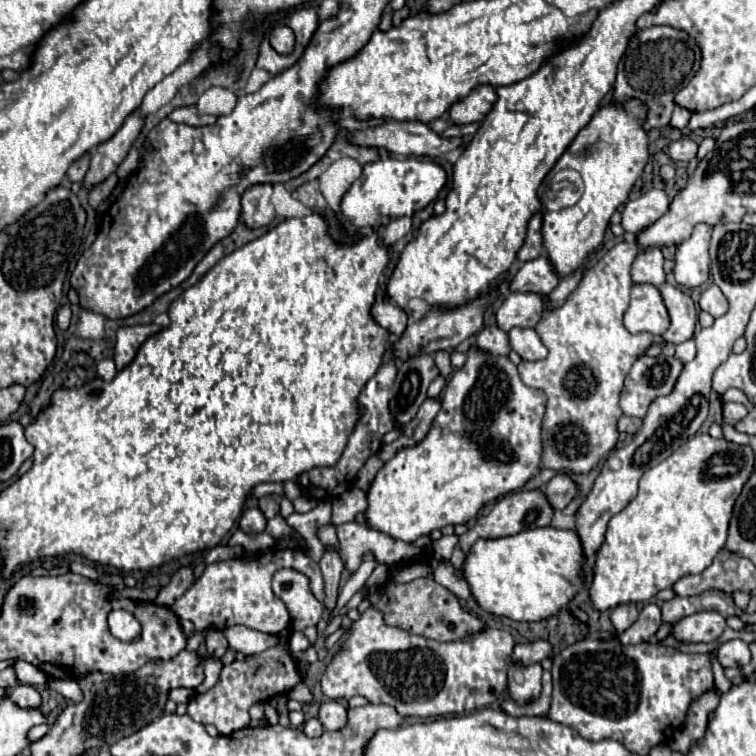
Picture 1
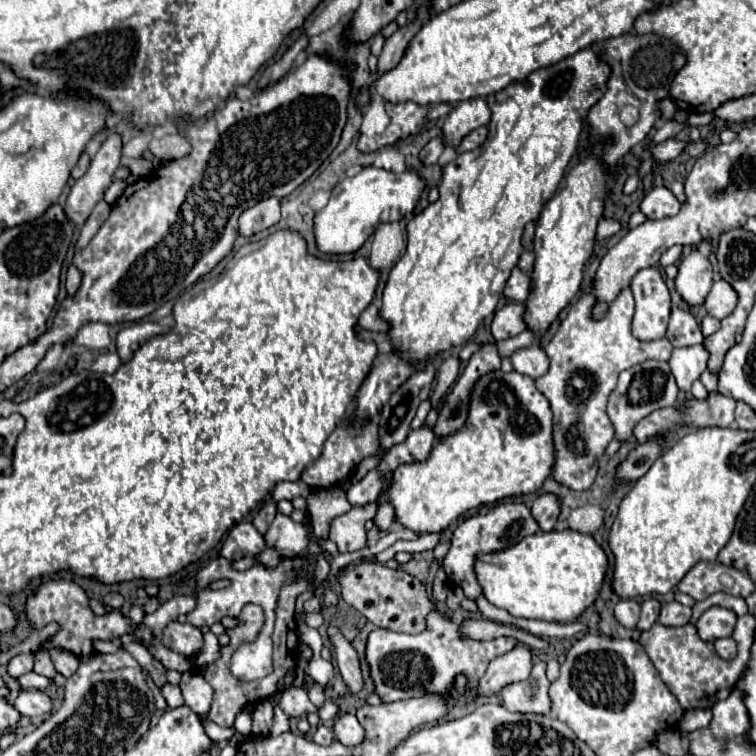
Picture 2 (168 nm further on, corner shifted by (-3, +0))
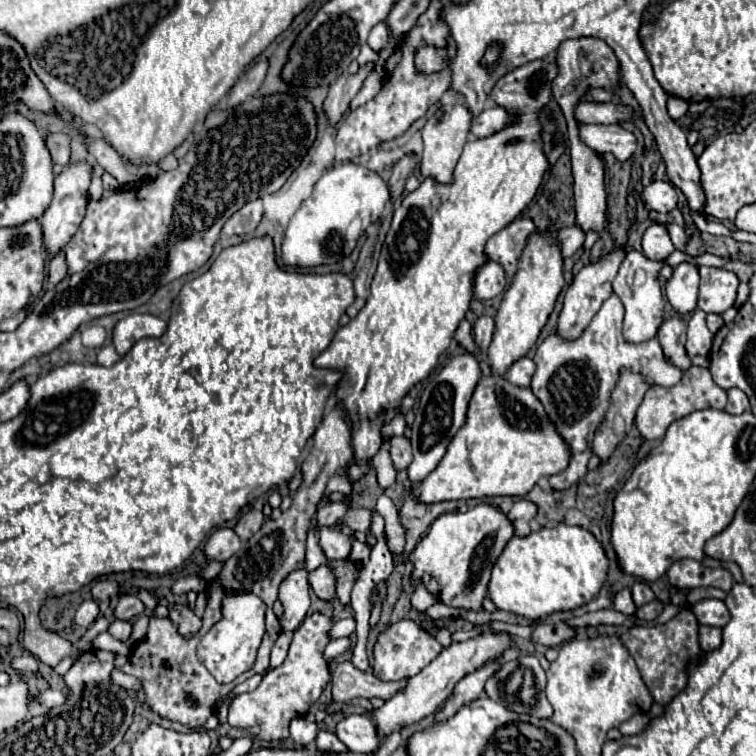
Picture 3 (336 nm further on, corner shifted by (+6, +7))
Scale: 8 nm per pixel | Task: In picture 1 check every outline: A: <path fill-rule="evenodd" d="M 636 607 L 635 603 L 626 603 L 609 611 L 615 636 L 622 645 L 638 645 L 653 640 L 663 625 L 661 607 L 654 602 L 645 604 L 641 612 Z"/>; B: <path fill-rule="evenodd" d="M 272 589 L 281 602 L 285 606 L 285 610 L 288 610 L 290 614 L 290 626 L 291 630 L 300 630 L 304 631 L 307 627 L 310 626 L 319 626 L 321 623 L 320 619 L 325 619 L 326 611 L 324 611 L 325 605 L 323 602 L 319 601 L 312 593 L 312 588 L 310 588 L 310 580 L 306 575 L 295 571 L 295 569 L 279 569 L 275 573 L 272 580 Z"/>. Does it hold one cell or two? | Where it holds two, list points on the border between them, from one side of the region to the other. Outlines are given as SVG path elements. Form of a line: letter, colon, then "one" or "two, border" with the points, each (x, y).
A: two, border (639, 612), (637, 618), (629, 627), (616, 634)
B: one

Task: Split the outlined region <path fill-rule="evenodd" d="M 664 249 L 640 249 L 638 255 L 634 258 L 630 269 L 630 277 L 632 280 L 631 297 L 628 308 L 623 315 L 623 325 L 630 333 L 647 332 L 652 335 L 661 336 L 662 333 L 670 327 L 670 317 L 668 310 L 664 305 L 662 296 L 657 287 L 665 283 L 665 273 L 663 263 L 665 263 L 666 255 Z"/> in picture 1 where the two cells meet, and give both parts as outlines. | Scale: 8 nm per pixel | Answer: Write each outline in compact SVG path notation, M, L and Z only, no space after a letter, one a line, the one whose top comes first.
M661 248L640 249L630 269L632 284L649 283L657 288L665 283L663 263L665 263L666 255L662 255L664 252Z
M633 284L623 325L630 333L647 332L661 336L670 327L670 317L655 285Z

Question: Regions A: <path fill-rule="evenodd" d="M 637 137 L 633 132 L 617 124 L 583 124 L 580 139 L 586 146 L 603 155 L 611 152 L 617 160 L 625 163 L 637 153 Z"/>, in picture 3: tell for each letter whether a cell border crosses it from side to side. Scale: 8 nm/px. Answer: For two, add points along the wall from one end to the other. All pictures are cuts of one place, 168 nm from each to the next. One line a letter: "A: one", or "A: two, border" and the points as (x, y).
A: one

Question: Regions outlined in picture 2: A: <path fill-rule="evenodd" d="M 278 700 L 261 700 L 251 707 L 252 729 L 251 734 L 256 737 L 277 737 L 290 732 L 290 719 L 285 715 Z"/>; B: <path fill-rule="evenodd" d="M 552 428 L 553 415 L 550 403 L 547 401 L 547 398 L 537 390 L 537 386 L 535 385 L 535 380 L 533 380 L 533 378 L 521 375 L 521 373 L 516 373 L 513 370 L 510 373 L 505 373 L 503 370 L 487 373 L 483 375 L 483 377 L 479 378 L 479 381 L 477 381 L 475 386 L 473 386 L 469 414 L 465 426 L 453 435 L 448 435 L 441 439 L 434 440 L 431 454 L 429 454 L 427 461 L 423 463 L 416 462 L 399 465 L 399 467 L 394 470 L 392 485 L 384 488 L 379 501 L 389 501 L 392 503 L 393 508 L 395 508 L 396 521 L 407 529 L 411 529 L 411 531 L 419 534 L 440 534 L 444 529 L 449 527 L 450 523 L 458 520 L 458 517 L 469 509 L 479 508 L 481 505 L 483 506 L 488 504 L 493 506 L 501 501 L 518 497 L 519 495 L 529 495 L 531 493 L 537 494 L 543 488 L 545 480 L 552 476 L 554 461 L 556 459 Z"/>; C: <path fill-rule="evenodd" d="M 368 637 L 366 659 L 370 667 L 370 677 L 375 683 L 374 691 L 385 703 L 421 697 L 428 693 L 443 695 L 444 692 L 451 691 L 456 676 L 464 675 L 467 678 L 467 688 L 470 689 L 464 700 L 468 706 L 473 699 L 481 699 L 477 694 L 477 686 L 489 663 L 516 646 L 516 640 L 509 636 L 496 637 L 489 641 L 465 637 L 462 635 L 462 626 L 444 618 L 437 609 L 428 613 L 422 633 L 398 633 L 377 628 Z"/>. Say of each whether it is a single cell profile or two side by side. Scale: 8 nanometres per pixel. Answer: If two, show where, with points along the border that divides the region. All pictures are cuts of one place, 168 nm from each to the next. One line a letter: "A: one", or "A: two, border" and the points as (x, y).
A: two, border (270, 700), (273, 707), (273, 722), (268, 730), (268, 735)
B: one
C: one

